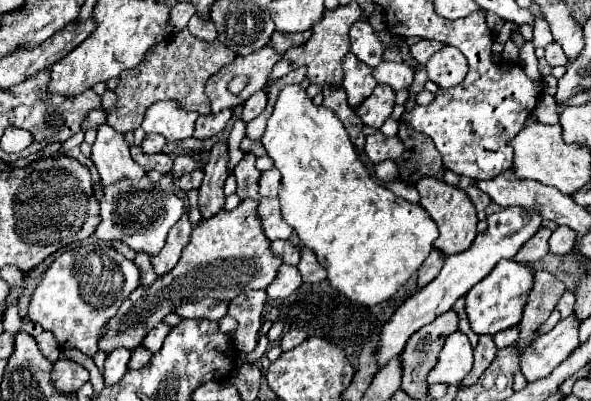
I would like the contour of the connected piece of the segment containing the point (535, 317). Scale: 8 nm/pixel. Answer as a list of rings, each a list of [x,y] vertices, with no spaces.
[[[536,271],[534,291],[528,297],[524,319],[520,323],[520,337],[518,337],[518,349],[524,349],[532,343],[534,331],[550,317],[556,303],[560,301],[562,293],[566,291],[564,283],[556,279],[554,275],[546,271]]]

